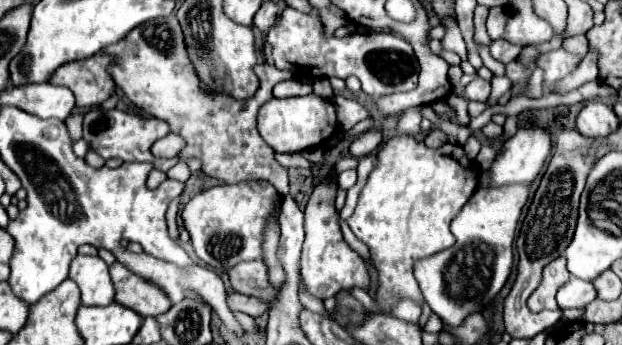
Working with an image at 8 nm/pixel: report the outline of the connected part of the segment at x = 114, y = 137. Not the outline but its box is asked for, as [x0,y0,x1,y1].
[84,108,183,172]

